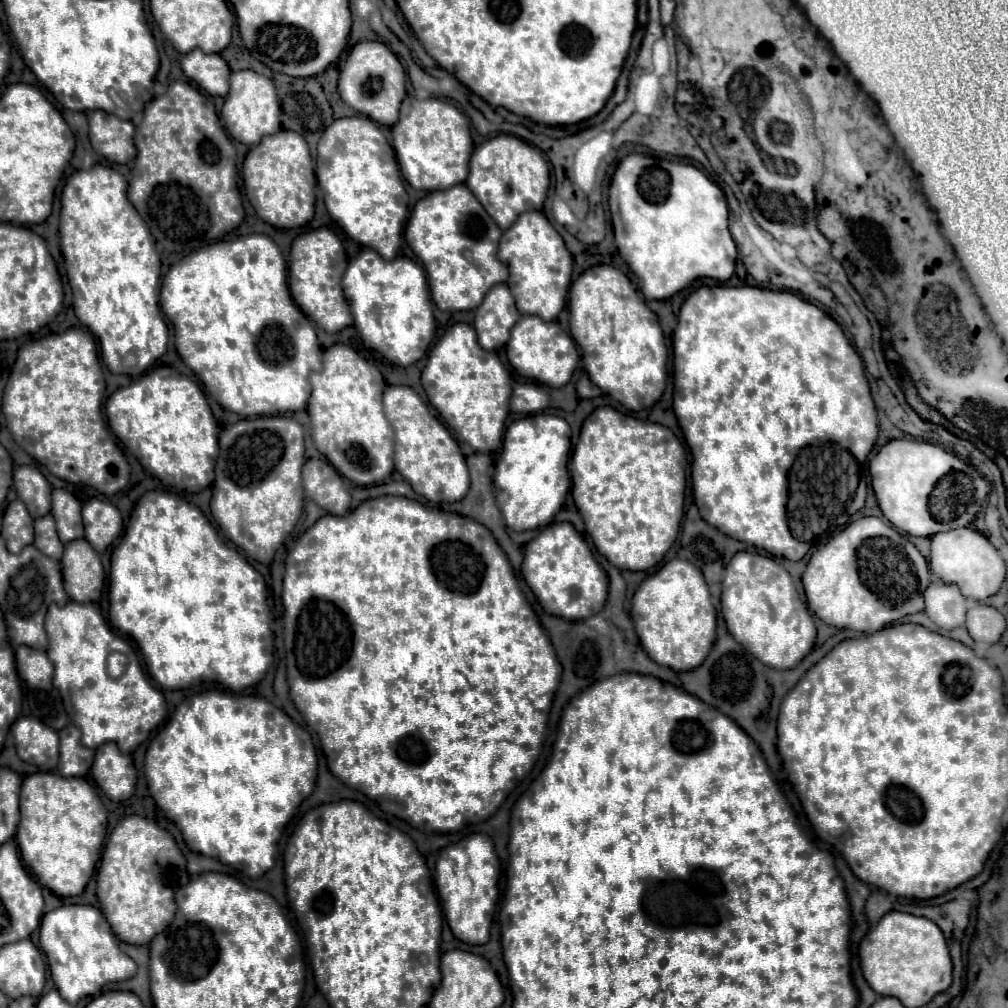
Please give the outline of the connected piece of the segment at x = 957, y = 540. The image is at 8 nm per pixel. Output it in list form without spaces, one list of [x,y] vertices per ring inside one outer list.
[[[962,527],[952,529],[948,533],[940,533],[932,537],[930,547],[930,569],[938,579],[948,585],[956,585],[964,597],[984,601],[998,593],[1000,585],[1006,579],[1006,565],[996,547],[976,529]]]

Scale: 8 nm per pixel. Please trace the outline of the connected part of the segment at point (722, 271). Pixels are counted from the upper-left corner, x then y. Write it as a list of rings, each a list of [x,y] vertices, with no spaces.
[[[632,153],[624,157],[610,183],[610,215],[614,241],[620,257],[644,283],[642,293],[648,301],[670,299],[698,277],[728,281],[736,267],[736,243],[728,231],[728,205],[722,189],[712,183],[694,163],[670,161]]]

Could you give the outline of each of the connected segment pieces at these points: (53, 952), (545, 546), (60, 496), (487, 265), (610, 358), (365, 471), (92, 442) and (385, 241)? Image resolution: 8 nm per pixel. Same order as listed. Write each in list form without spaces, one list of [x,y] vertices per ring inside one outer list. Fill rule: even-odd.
[[[64,905],[46,913],[40,925],[40,947],[48,957],[54,983],[68,1003],[96,995],[106,983],[126,981],[136,975],[136,963],[120,951],[106,917],[92,905]]]
[[[552,523],[526,545],[522,575],[548,613],[570,621],[598,613],[608,595],[608,577],[604,569],[596,563],[588,543],[570,523]]]
[[[54,489],[52,493],[52,515],[56,519],[58,535],[62,543],[70,543],[74,539],[84,537],[84,525],[82,525],[82,515],[80,515],[80,501],[64,491],[64,489]]]
[[[464,183],[444,191],[432,191],[416,203],[406,225],[406,241],[424,263],[424,269],[428,273],[430,293],[438,309],[442,311],[476,309],[490,287],[494,287],[496,283],[504,283],[508,279],[508,267],[496,257],[500,235],[502,235],[500,227],[484,211],[484,207],[478,203],[478,199],[472,195],[472,191]]]
[[[598,265],[584,271],[570,287],[570,333],[582,349],[584,369],[590,379],[608,395],[614,395],[630,411],[650,409],[664,393],[666,387],[666,361],[668,349],[664,343],[658,317],[648,309],[644,299],[632,287],[630,279],[616,267]]]
[[[332,345],[324,351],[322,373],[312,373],[308,381],[312,385],[308,415],[316,449],[356,485],[374,485],[384,481],[394,469],[394,439],[392,427],[382,409],[386,381],[378,367],[362,359],[348,345]]]
[[[68,329],[62,335],[26,343],[18,351],[4,387],[2,413],[14,441],[52,475],[114,495],[128,485],[130,465],[102,417],[104,391],[106,381],[94,335],[84,329]]]
[[[368,117],[336,119],[318,143],[318,187],[330,217],[360,245],[394,259],[408,219],[408,193],[402,185],[394,149]]]

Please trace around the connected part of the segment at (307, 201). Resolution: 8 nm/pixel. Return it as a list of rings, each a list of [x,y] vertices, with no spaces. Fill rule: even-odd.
[[[278,131],[276,135],[268,135],[268,139],[262,139],[256,147],[250,149],[250,153],[244,159],[242,165],[242,177],[244,177],[244,187],[246,187],[246,195],[256,211],[256,215],[270,223],[276,229],[296,229],[306,225],[312,217],[314,217],[314,185],[316,185],[316,177],[314,177],[314,165],[312,165],[312,157],[308,151],[308,145],[304,141],[304,137],[296,131]]]

